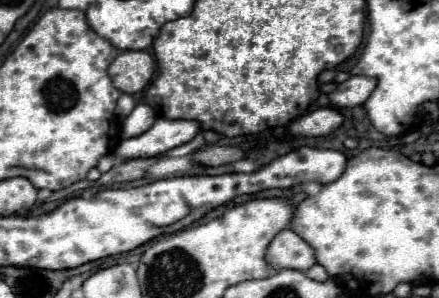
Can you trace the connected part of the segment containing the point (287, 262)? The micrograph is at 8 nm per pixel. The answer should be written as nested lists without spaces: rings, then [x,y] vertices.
[[[284,228],[266,248],[266,262],[270,264],[272,270],[292,268],[306,272],[316,260],[314,250],[298,234]]]

